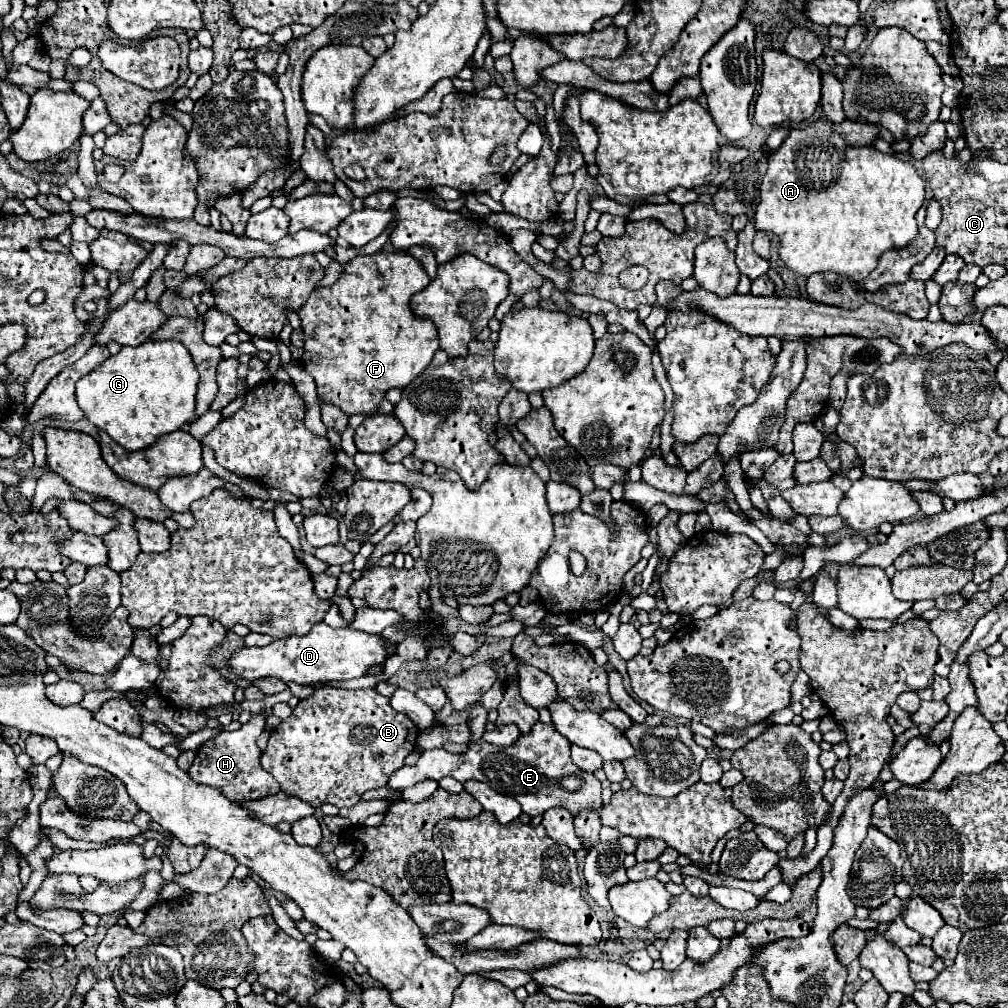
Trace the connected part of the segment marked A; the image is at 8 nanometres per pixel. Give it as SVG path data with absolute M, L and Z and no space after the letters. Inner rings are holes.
M815 118L815 120L809 120L805 122L809 126L803 126L803 128L791 128L789 134L785 136L783 144L779 146L777 152L773 152L769 156L769 168L763 176L763 182L761 182L761 202L757 206L757 214L755 214L755 228L757 230L763 230L763 232L773 232L781 238L781 248L779 248L779 254L781 254L781 260L797 274L801 276L811 276L815 272L821 272L821 270L833 270L837 274L845 274L847 278L851 278L853 282L861 282L869 276L869 272L875 268L875 264L879 262L881 254L885 250L891 250L891 248L905 248L915 236L917 236L917 222L915 222L915 214L917 210L921 208L923 200L925 200L925 180L923 176L919 174L919 170L913 166L913 164L907 164L903 160L899 160L897 156L891 156L891 154L883 154L879 152L877 148L873 146L847 146L845 148L845 140L843 140L843 134L839 134L827 118ZM811 122L819 122L823 126L817 126L815 130L811 130ZM811 136L821 136L821 144L813 144Z

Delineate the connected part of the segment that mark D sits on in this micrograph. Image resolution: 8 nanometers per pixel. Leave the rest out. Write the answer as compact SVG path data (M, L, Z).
M315 624L305 636L289 636L285 640L273 640L263 648L241 648L229 660L233 674L255 682L265 676L275 676L283 682L327 682L327 680L351 680L367 676L371 666L383 666L397 652L397 644L377 634L367 634L355 628L331 628L327 624Z

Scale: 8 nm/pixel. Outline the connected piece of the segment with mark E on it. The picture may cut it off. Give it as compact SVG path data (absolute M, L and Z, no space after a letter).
M537 722L531 732L521 734L511 746L493 746L479 738L471 742L463 754L451 754L445 748L425 750L421 752L421 758L415 766L403 766L391 776L387 786L391 790L405 790L407 786L413 786L421 780L441 780L445 776L451 776L459 782L491 782L495 792L515 798L529 816L543 814L545 810L559 804L565 804L573 816L591 806L601 808L601 782L593 774L575 768L569 754L569 740L555 732L551 724L543 722Z

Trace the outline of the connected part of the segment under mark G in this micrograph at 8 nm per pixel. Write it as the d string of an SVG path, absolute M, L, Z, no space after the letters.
M147 340L141 346L123 346L119 354L109 356L89 374L77 382L77 404L85 416L99 428L105 430L125 450L143 450L151 446L159 436L175 432L187 424L195 414L199 374L195 372L189 350L175 340Z

